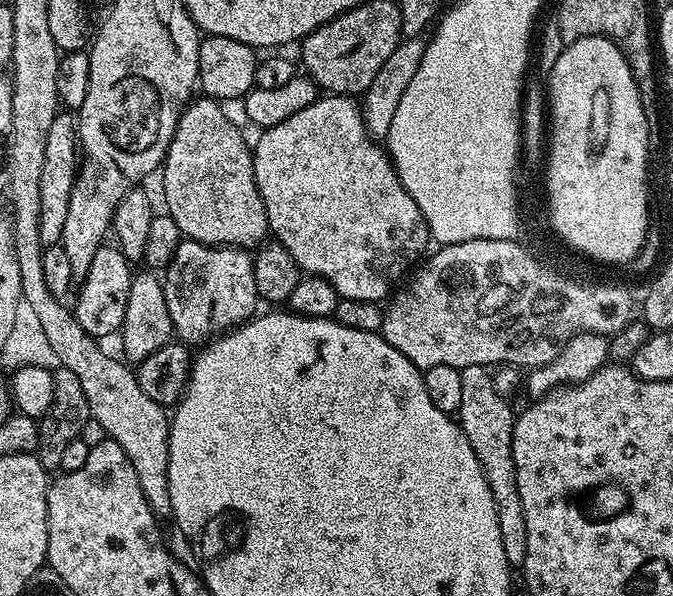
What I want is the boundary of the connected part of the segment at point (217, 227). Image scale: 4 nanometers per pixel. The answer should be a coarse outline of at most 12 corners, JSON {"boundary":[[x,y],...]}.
{"boundary":[[221,101],[180,115],[162,165],[181,237],[269,239],[253,149]]}

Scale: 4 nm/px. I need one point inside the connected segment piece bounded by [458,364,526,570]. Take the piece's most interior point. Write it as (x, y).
(485, 417)

